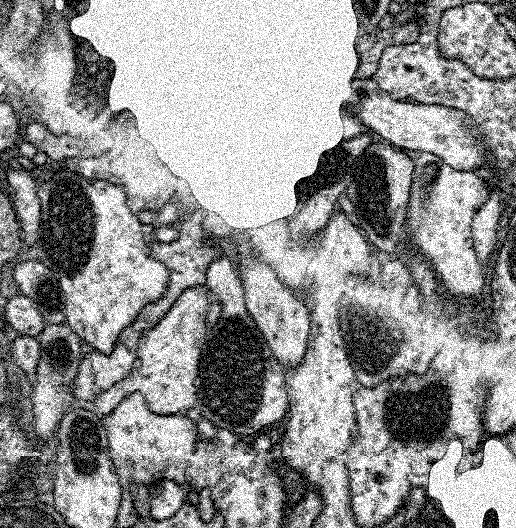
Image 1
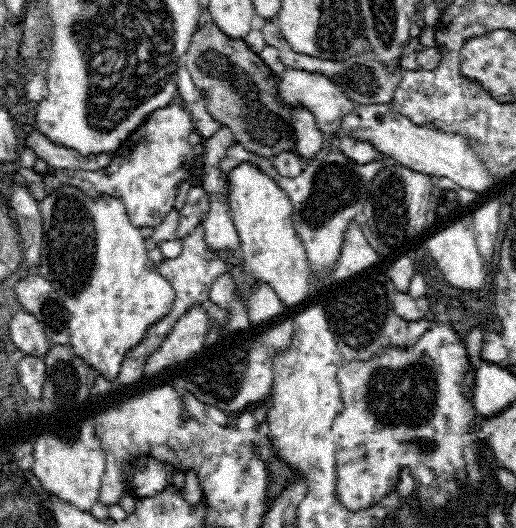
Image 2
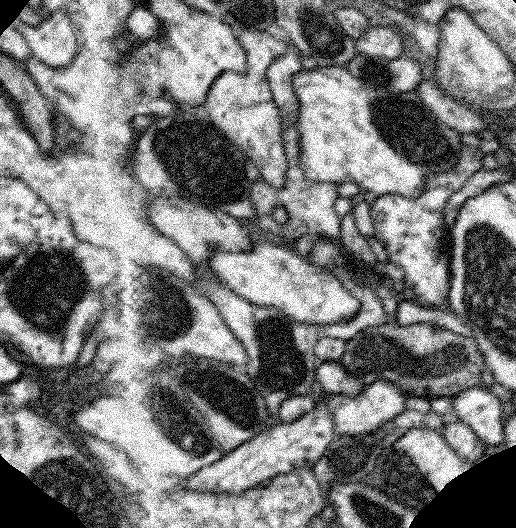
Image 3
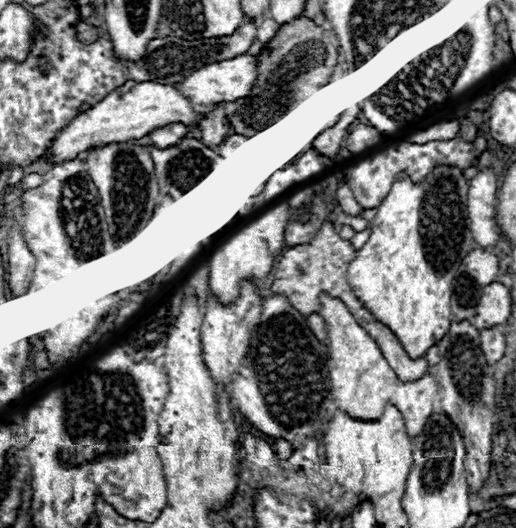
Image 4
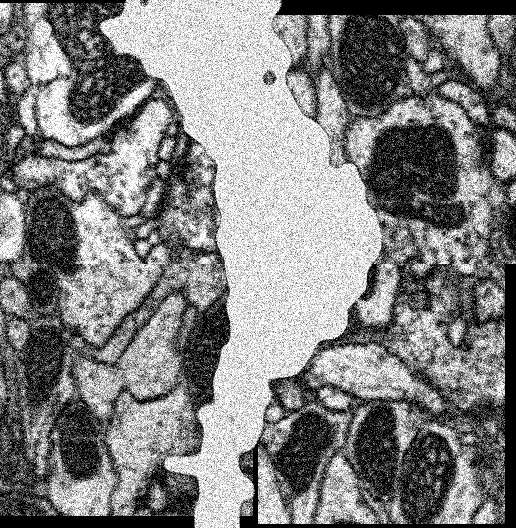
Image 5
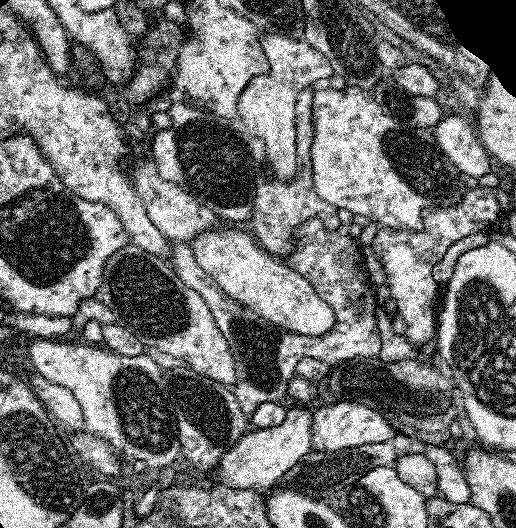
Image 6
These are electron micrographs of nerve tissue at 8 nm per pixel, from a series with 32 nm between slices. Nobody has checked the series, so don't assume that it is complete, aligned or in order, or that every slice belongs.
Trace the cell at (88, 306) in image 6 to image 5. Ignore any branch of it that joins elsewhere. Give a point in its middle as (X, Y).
(423, 83)

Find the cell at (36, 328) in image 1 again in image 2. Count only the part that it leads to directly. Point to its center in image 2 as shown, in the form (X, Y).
(28, 334)

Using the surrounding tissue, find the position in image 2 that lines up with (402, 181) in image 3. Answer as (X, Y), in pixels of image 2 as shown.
(115, 221)

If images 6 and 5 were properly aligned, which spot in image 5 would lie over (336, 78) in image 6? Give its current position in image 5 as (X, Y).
(76, 349)

